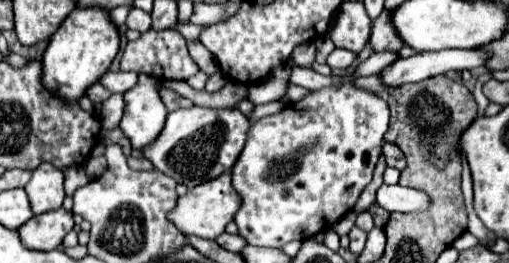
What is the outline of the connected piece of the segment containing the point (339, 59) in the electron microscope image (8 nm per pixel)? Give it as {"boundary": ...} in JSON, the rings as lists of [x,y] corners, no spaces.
{"boundary":[[[334,49],[334,51],[328,55],[326,63],[328,63],[332,69],[346,69],[346,67],[352,65],[354,59],[356,59],[354,53],[348,53],[346,49]]]}

